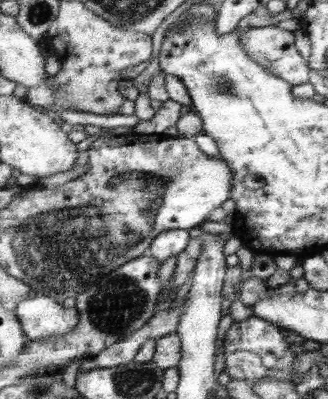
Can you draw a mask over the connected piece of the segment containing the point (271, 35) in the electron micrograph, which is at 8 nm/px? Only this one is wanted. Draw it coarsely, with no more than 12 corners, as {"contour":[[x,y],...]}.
{"contour":[[236,30],[249,55],[294,86],[311,68],[292,31]]}

